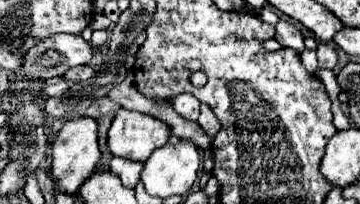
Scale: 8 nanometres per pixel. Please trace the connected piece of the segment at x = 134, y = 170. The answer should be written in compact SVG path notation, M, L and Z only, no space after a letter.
M112 158L110 162L110 172L116 174L126 188L134 188L140 182L142 168L142 162L134 162L128 158Z

